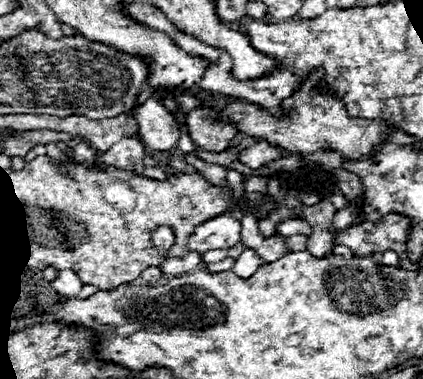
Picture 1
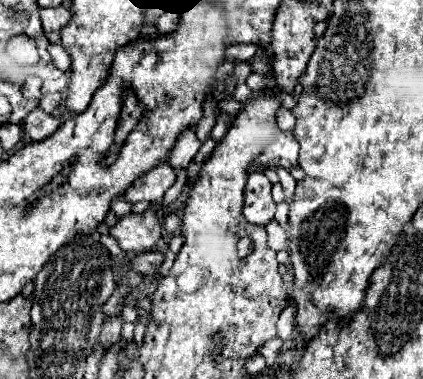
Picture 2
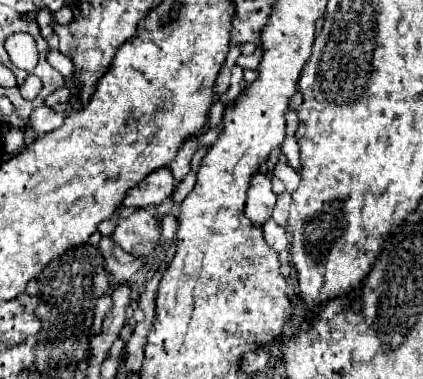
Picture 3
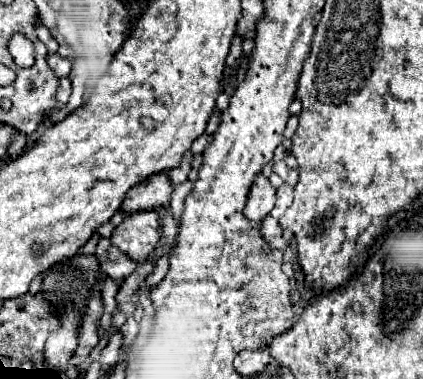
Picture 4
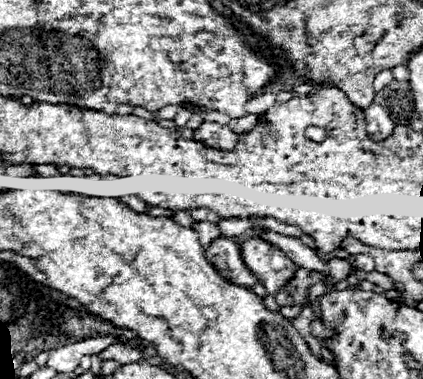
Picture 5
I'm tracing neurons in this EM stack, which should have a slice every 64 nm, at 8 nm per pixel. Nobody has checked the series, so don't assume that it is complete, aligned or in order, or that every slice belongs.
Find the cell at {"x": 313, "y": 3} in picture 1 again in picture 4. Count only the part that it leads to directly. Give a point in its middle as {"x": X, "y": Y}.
{"x": 62, "y": 67}

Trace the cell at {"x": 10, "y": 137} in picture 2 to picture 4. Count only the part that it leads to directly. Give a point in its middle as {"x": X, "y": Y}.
{"x": 18, "y": 144}

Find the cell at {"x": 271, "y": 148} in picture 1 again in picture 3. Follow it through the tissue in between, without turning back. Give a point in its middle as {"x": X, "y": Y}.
{"x": 180, "y": 167}

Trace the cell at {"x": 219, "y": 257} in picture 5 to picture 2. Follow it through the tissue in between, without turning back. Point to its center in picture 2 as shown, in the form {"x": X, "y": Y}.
{"x": 152, "y": 186}

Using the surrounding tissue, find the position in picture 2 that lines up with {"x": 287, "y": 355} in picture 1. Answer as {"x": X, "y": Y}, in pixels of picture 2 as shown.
{"x": 390, "y": 155}

